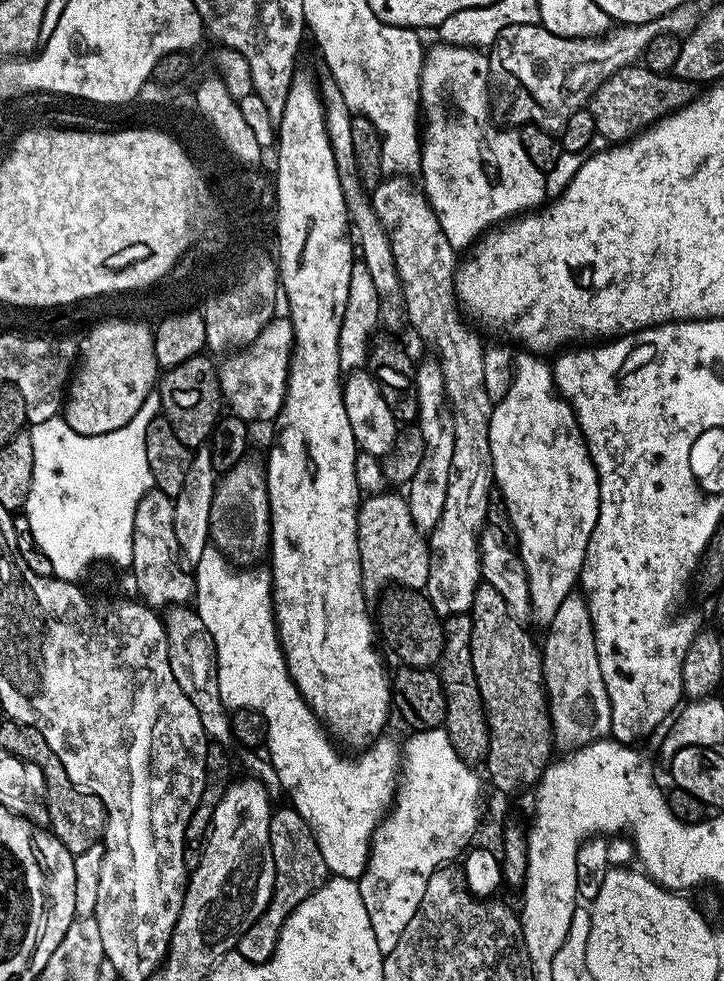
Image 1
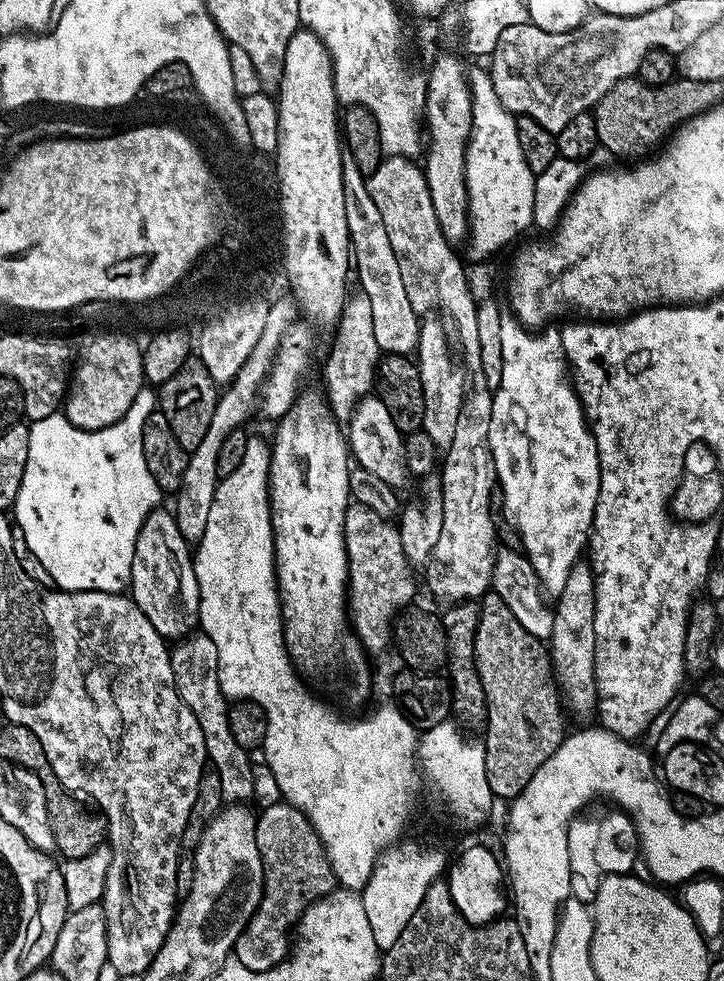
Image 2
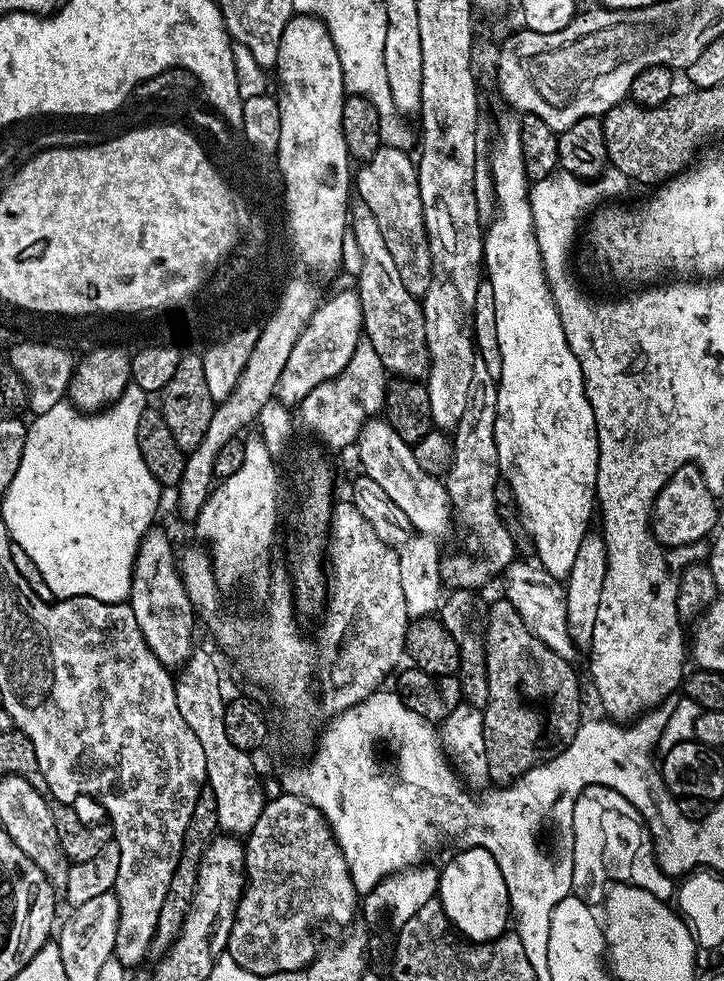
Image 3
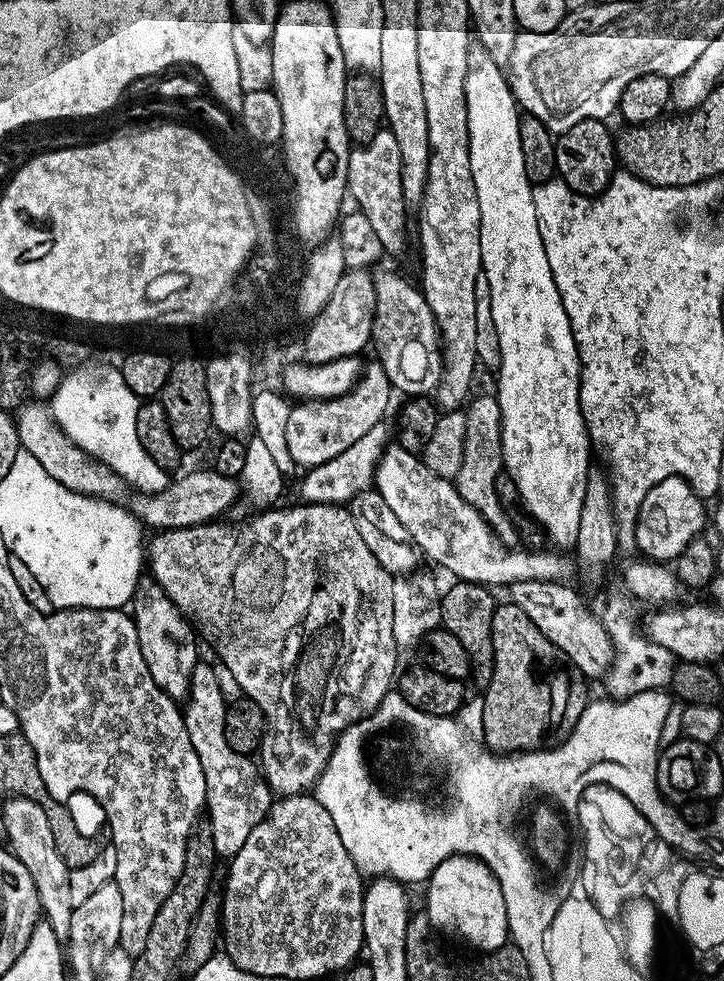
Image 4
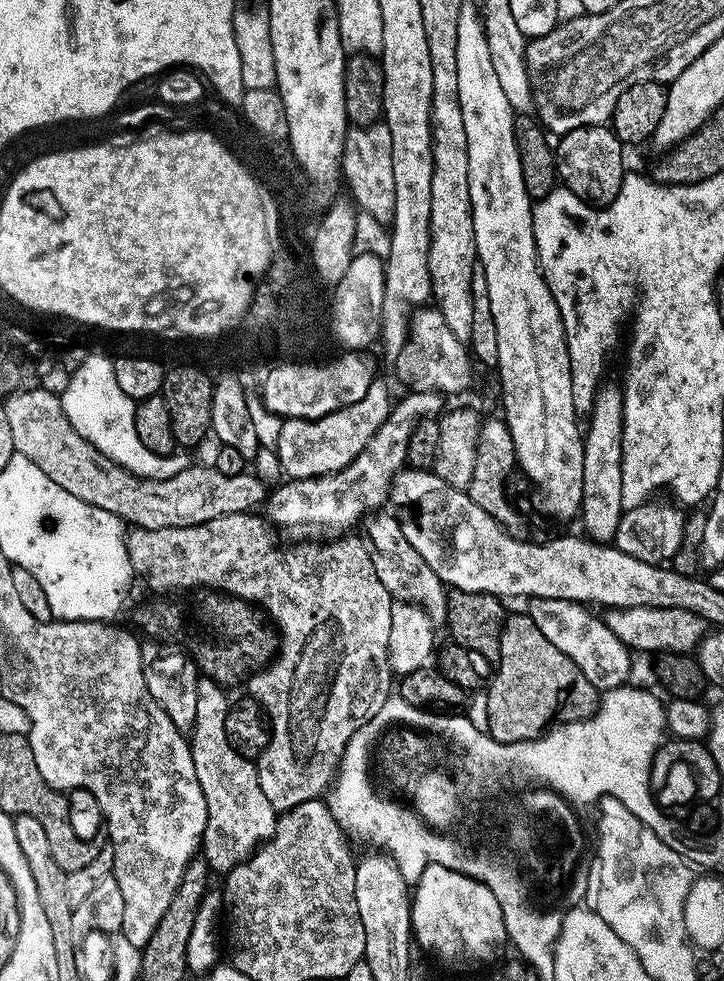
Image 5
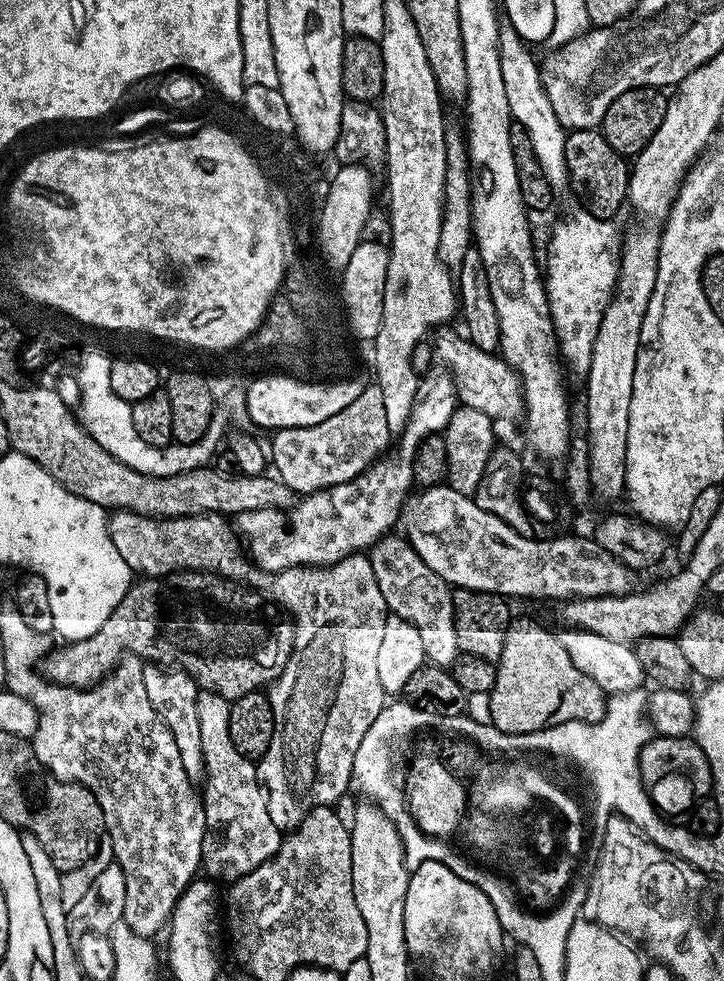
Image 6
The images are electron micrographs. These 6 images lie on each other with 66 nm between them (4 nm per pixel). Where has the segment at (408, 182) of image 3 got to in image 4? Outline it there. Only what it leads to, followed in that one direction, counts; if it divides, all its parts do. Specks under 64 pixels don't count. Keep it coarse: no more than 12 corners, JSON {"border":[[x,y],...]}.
{"border":[[381,130],[349,151],[347,195],[385,253],[402,251],[402,154]]}

